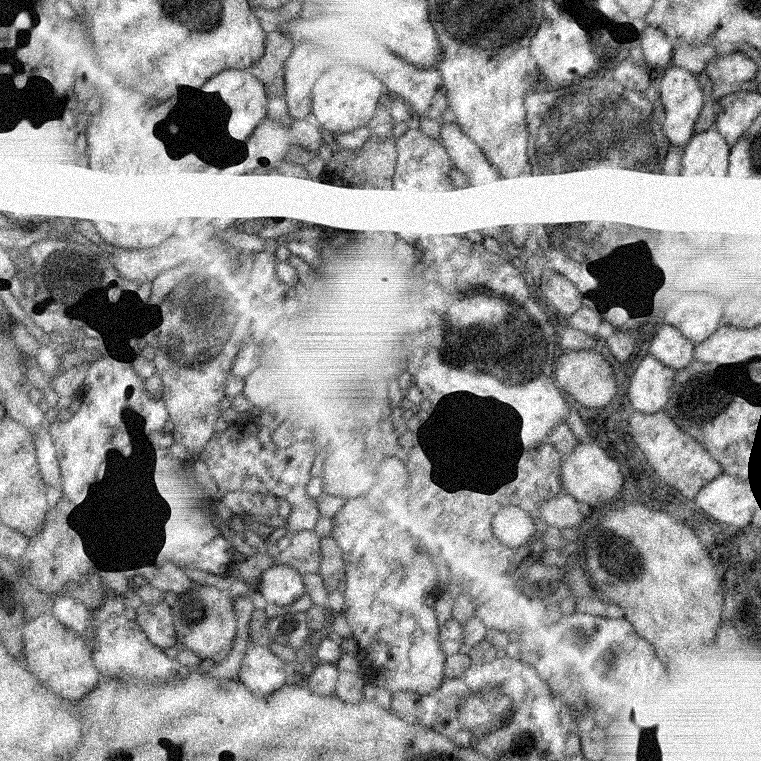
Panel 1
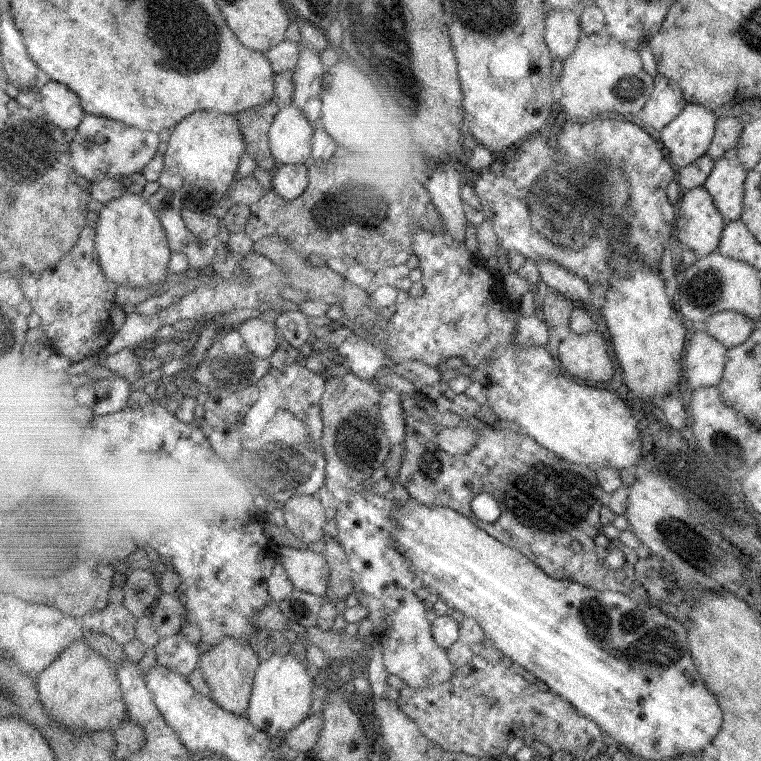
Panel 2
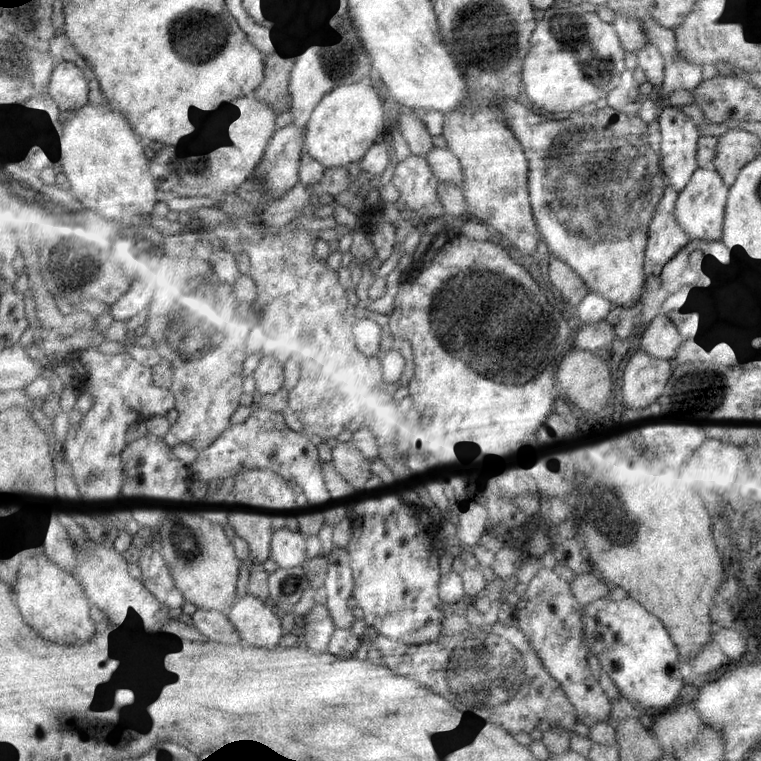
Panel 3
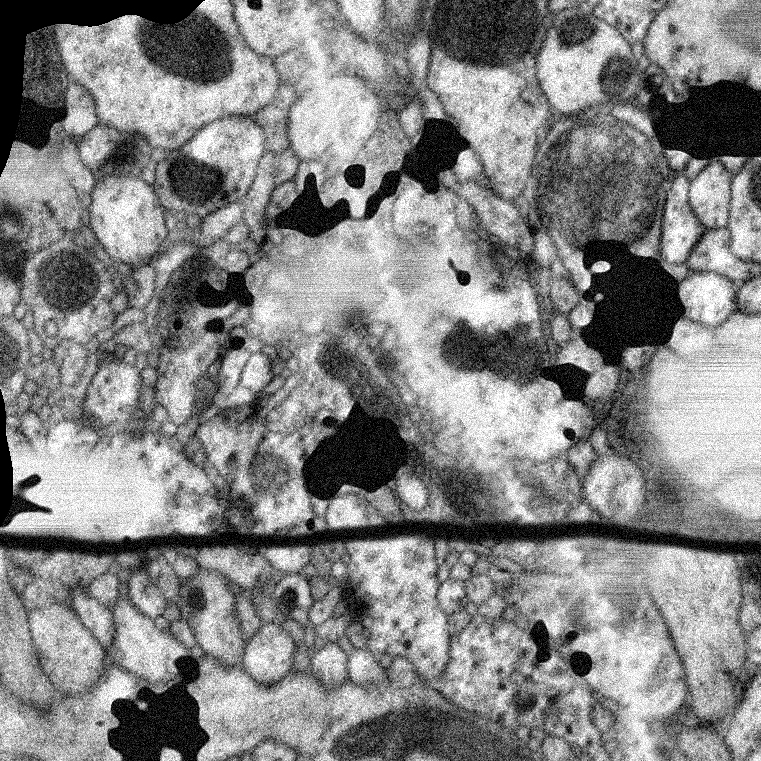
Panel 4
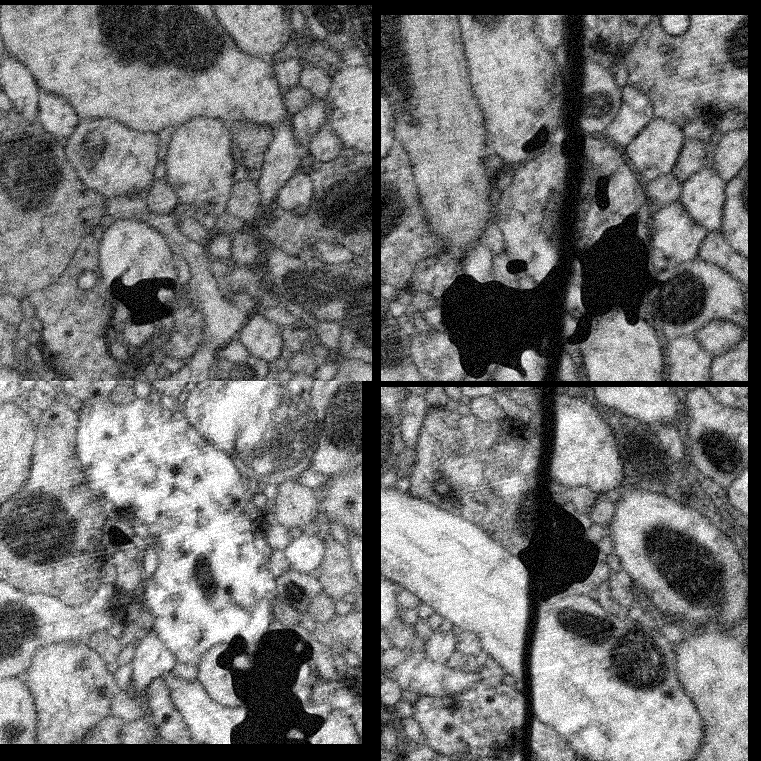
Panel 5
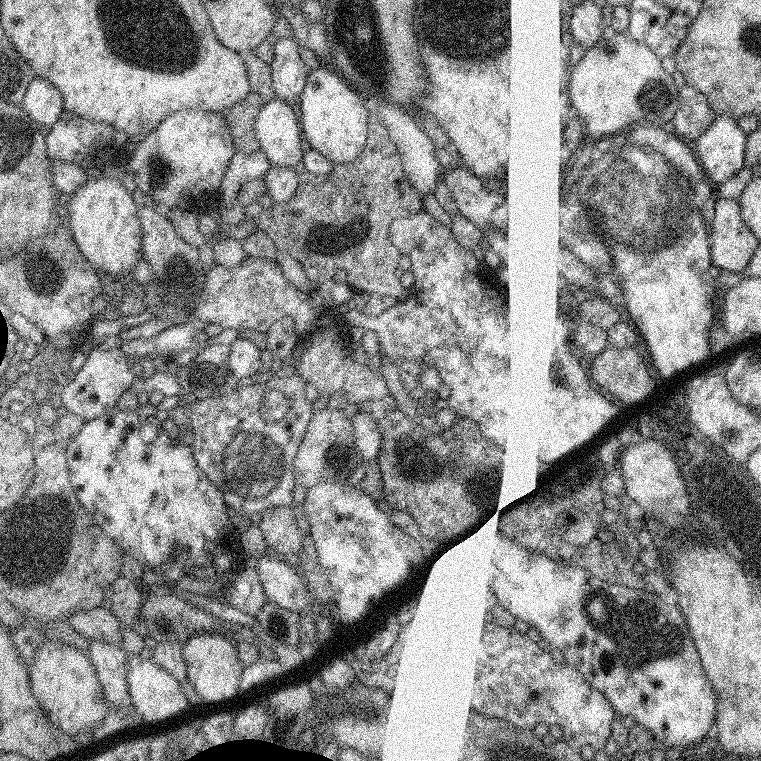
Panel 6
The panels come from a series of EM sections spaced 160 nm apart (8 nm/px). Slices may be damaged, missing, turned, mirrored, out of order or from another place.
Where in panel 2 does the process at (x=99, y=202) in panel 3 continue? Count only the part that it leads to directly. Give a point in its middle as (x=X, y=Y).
(x=133, y=246)

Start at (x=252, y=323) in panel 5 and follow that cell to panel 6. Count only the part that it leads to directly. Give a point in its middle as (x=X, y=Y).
(x=247, y=357)

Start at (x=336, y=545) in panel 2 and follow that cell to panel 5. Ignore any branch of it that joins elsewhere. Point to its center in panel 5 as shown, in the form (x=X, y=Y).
(x=336, y=572)

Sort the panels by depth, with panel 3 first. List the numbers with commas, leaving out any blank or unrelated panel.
3, 1, 4, 6, 2, 5

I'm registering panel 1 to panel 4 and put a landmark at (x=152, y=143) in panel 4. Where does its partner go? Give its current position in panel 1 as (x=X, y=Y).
(x=141, y=89)

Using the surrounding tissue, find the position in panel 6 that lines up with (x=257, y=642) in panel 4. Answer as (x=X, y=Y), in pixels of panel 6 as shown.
(x=243, y=665)

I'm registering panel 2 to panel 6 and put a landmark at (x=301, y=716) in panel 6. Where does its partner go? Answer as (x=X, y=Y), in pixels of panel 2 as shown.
(x=341, y=742)

